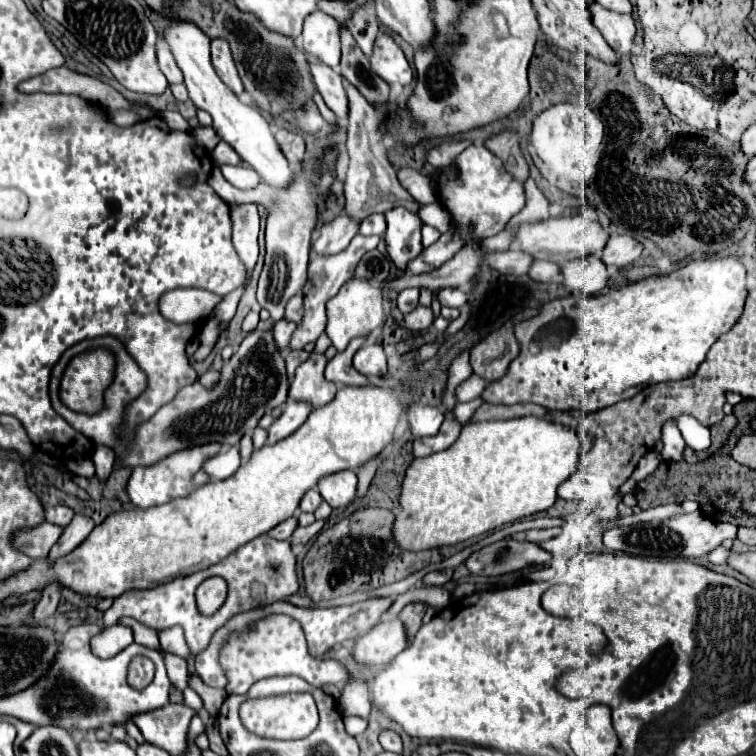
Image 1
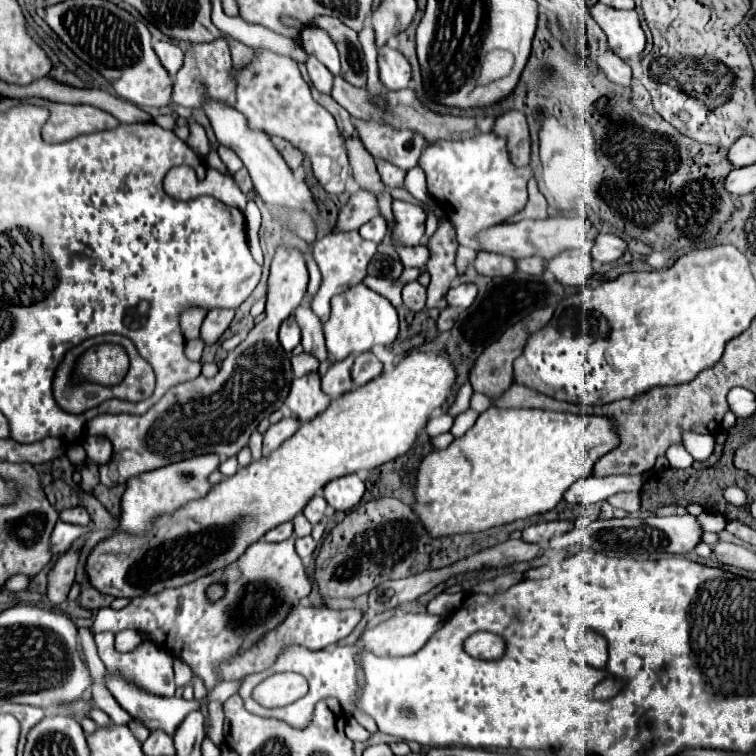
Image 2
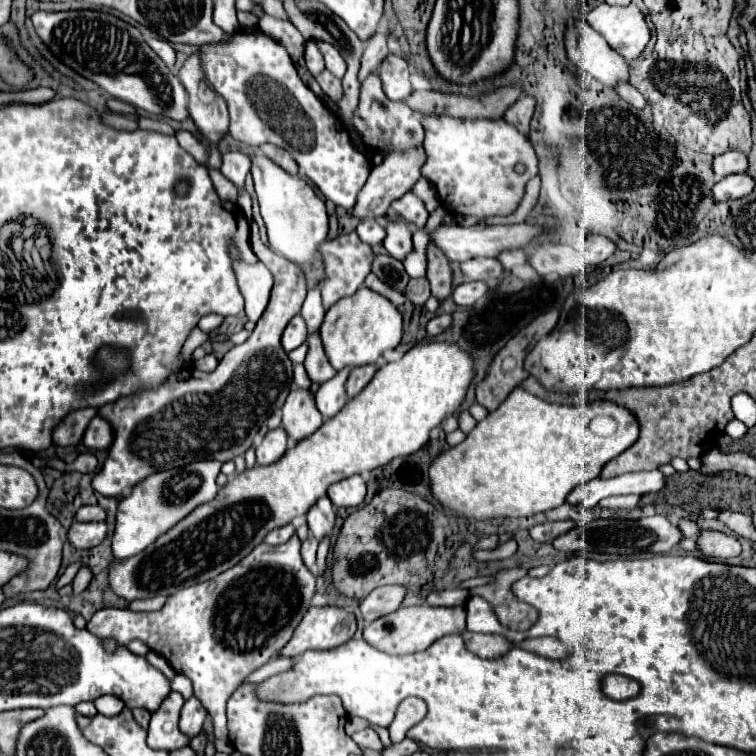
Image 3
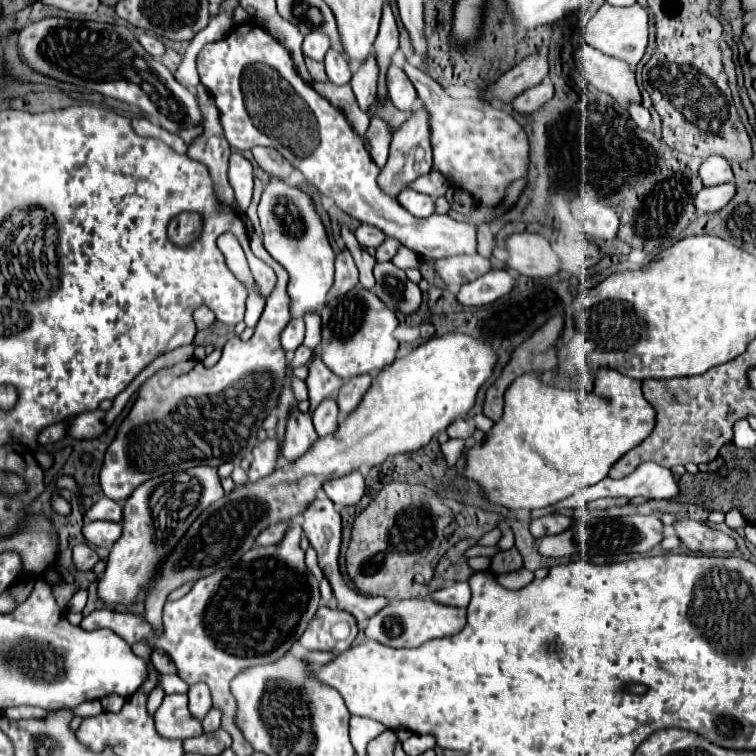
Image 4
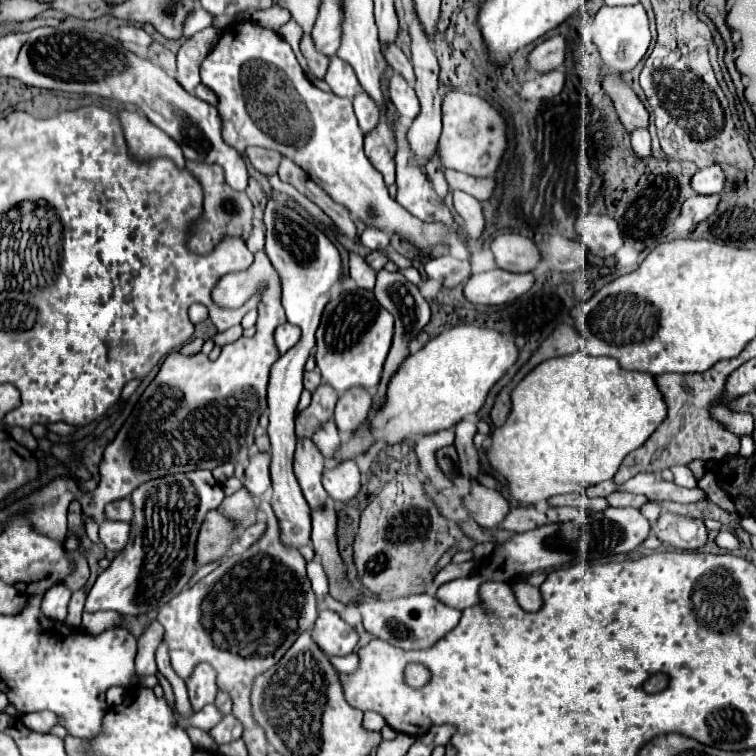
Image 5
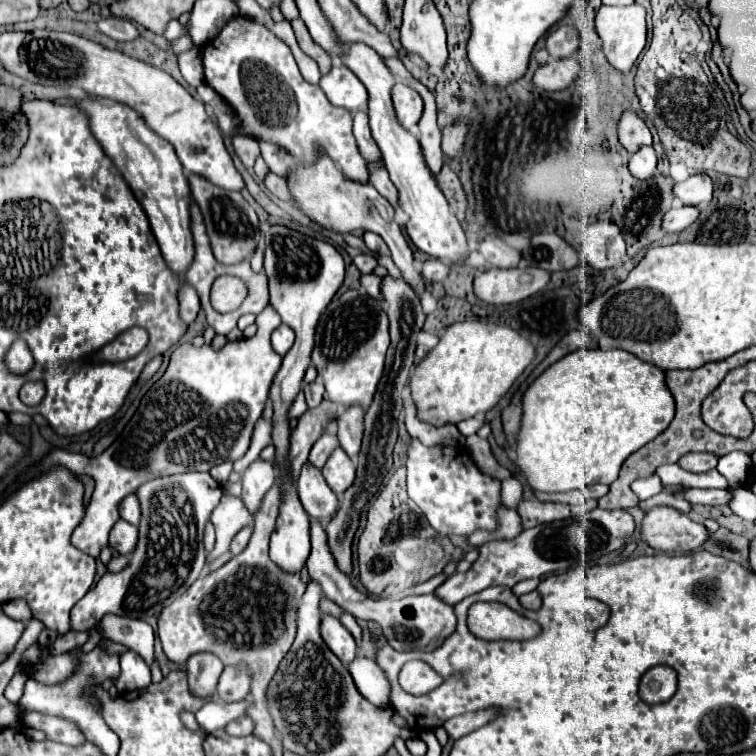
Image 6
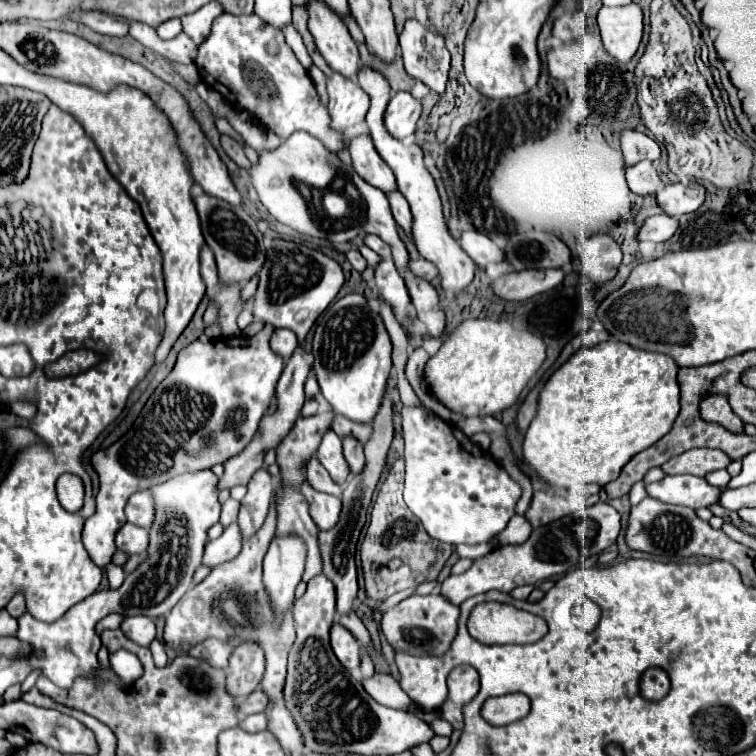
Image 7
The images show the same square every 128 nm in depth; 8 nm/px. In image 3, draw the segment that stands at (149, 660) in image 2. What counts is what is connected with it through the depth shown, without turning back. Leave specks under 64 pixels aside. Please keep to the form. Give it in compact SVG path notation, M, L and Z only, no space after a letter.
M148 652L148 656L146 656L146 660L154 666L154 668L160 668L160 672L164 672L168 678L172 678L176 672L174 672L174 668L160 656L160 654L156 654L156 652Z

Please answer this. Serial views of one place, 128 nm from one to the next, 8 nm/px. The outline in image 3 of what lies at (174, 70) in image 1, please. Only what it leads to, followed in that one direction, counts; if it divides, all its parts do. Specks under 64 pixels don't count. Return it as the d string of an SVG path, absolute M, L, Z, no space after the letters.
M150 38L148 40L148 46L164 60L164 64L168 66L168 68L172 68L174 66L174 60L176 60L176 52L174 52L174 48L172 48L172 44L170 42L166 42L166 40L160 40L160 38Z

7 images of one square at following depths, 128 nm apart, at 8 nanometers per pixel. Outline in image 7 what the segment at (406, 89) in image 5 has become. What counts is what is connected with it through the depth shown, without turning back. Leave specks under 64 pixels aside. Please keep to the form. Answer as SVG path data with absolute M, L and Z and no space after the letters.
M396 92L390 98L386 114L384 114L386 130L398 140L410 136L416 130L420 112L422 112L422 106L418 100L412 98L410 92Z

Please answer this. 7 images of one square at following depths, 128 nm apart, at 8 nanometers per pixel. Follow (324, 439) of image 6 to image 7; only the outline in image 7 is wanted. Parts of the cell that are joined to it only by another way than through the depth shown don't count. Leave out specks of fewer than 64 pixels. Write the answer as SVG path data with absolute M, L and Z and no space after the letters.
M310 460L308 464L308 482L314 490L342 498L342 486L338 486L336 482L332 482L332 478L328 476L328 472L324 468L320 468L320 464L316 464L316 460Z

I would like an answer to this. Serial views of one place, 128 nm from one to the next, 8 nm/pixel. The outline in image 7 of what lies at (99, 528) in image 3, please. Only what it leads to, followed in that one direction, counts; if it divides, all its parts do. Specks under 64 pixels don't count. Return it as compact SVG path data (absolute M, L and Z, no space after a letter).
M124 524L120 528L120 534L116 534L116 546L122 552L126 552L128 556L146 552L148 542L150 542L148 528L140 528L140 526L134 526L134 524Z

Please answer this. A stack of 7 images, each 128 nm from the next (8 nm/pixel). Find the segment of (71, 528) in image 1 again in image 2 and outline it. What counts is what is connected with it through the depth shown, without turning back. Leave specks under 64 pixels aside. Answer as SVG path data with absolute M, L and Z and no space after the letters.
M82 540L80 544L76 544L76 548L70 548L64 556L60 556L56 566L48 574L48 598L52 604L64 602L70 586L74 584L74 572L76 572L80 546L82 546Z

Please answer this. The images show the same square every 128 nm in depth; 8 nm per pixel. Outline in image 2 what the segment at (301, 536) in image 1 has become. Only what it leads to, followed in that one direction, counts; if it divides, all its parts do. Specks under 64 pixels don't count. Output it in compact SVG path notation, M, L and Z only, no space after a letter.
M304 536L304 538L296 538L296 552L300 558L310 558L316 550L316 542L312 536Z

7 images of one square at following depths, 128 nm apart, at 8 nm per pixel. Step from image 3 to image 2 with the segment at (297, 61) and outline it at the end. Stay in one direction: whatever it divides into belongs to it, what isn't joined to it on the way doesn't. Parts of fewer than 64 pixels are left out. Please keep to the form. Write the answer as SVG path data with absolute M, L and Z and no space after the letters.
M312 86L312 96L314 96L314 100L316 100L320 106L324 106L324 108L334 116L334 120L336 120L336 124L338 124L338 128L340 128L340 132L342 132L344 138L348 138L348 136L354 134L352 116L350 116L350 114L348 114L340 104L336 104L328 94L318 92L314 86Z

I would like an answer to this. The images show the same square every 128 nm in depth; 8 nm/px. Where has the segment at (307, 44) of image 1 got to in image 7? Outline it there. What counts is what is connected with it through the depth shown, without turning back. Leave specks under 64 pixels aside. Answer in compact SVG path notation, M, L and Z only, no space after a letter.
M334 74L328 80L328 114L332 118L330 128L344 132L360 122L368 112L368 94L354 80L344 80L340 74Z

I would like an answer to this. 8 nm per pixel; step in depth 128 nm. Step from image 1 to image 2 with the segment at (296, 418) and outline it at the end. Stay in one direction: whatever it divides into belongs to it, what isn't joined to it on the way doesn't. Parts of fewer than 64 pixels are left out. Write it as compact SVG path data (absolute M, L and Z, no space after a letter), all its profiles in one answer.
M292 416L288 418L282 418L278 424L272 424L266 434L264 434L264 446L262 446L262 454L264 456L270 456L276 448L282 446L282 442L286 442L296 430L298 430L300 424L296 424L296 420L292 420Z

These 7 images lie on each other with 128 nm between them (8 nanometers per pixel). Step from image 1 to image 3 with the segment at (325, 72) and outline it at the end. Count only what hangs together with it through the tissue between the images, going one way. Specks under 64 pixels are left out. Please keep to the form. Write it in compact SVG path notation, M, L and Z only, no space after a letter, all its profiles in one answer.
M308 40L306 42L306 66L308 66L308 70L316 76L316 74L320 74L322 70L324 70L324 58L322 58L322 54L320 54L320 50L318 50L318 44L314 42L314 40Z

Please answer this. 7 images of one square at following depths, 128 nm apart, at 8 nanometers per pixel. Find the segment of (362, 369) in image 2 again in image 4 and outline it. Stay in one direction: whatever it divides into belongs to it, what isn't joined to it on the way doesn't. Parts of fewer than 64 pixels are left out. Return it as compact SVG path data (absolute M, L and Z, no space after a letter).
M356 376L356 380L346 380L344 386L340 388L338 394L338 408L340 408L340 418L346 418L356 410L356 406L362 402L364 394L368 392L372 384L370 376Z

